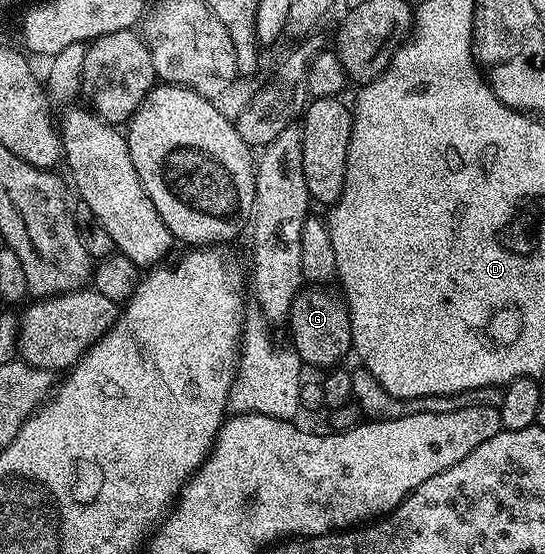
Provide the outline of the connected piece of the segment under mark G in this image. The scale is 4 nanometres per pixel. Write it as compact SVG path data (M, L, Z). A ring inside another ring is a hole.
M313 283L302 288L291 303L287 314L291 347L296 351L306 366L314 365L320 371L342 364L345 356L350 356L353 348L349 306L344 296L336 288L328 289L325 283Z

